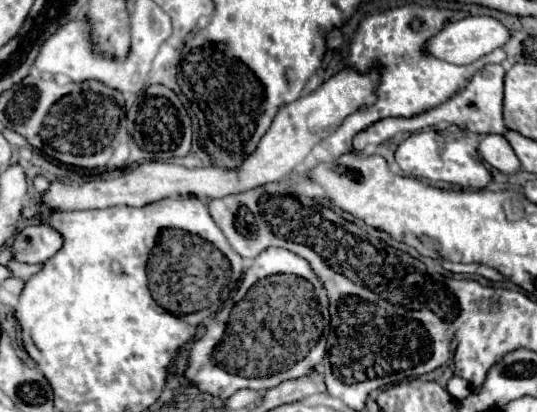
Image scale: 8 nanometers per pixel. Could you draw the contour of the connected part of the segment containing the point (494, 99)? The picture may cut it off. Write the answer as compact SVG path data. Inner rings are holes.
M487 64L481 68L469 82L469 86L441 104L439 108L433 108L431 112L413 116L409 120L403 118L403 132L417 132L429 126L435 126L439 122L449 122L449 124L459 124L465 126L469 132L475 134L487 134L487 132L507 132L505 122L503 122L503 80L505 80L505 68L501 64Z

